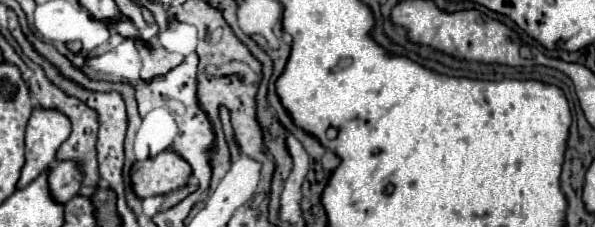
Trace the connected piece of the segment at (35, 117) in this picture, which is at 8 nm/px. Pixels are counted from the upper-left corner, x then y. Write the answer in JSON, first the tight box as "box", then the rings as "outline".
{"box":[18,107,70,187],"outline":[[[34,107],[26,127],[26,163],[18,187],[26,187],[38,173],[56,161],[58,147],[70,135],[70,121],[56,109]]]}

